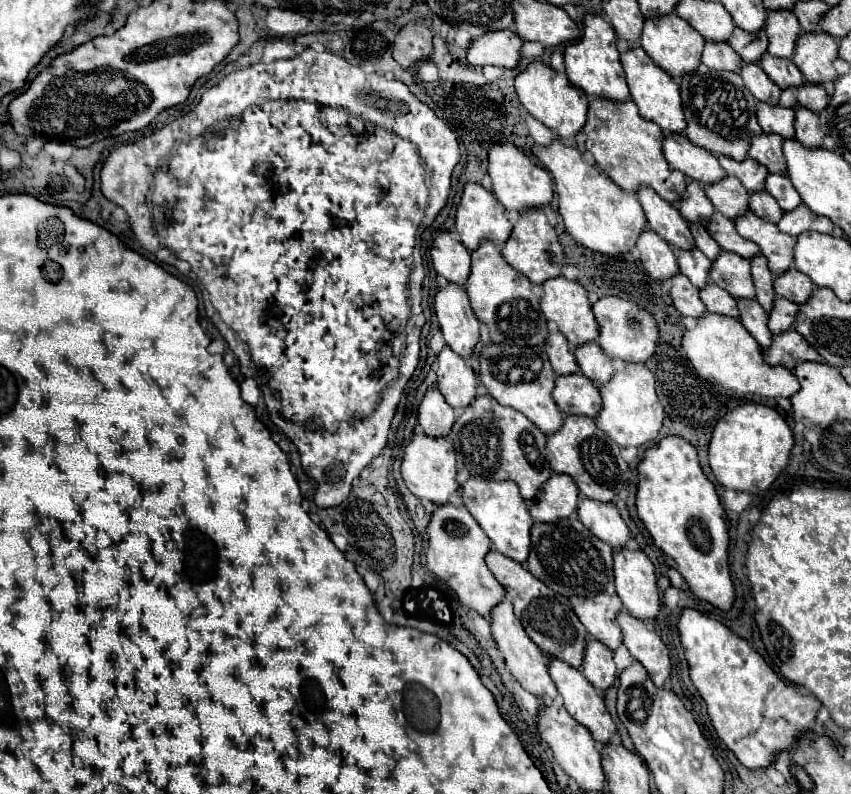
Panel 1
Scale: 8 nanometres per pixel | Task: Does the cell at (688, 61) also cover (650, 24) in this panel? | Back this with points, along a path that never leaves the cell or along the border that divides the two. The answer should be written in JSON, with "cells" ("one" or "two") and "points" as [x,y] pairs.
{"cells":"one","points":[[661,56]]}

